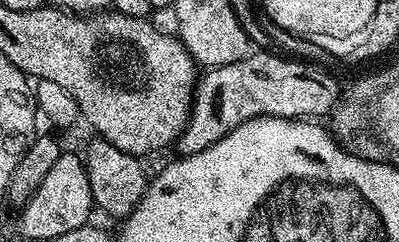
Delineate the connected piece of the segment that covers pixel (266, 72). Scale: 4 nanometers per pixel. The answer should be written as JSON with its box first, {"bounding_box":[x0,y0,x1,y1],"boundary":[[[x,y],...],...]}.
{"bounding_box":[174,52,342,155],"boundary":[[[249,52],[242,60],[238,60],[234,64],[226,64],[225,66],[214,66],[211,67],[207,71],[208,74],[199,79],[196,84],[196,88],[194,91],[194,97],[192,99],[192,111],[190,112],[190,116],[188,117],[188,123],[186,124],[186,128],[180,133],[179,138],[176,139],[174,146],[175,149],[180,149],[179,153],[181,155],[185,154],[197,154],[198,152],[202,152],[206,149],[210,144],[214,144],[218,140],[222,140],[222,136],[226,136],[230,133],[234,128],[238,128],[241,124],[243,124],[246,120],[254,120],[255,118],[295,118],[297,120],[320,120],[320,117],[331,115],[332,111],[337,106],[337,102],[340,101],[342,97],[342,89],[340,90],[340,86],[335,82],[334,79],[331,78],[330,75],[327,74],[324,70],[319,70],[316,66],[311,66],[308,62],[295,62],[295,57],[292,56],[281,56],[279,53],[276,54],[256,54],[256,52]]]}

